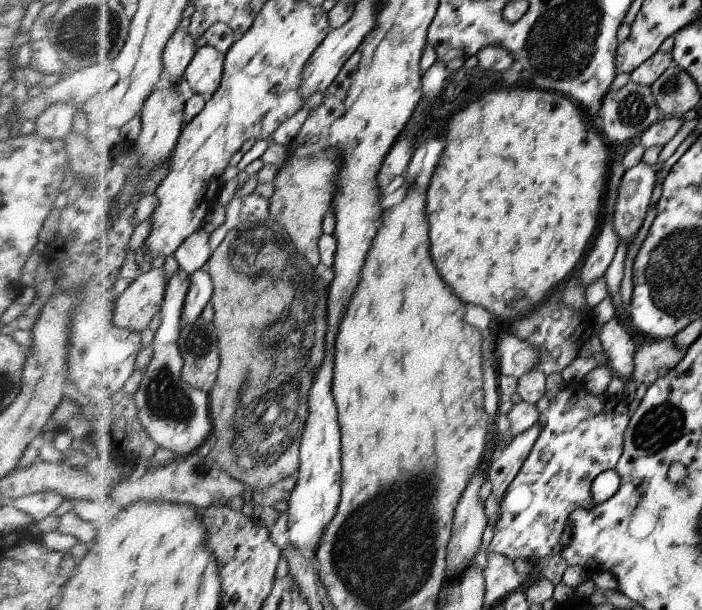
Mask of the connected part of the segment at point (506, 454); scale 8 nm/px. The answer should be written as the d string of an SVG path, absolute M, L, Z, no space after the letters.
M538 422L532 428L528 428L527 432L514 437L503 449L498 460L494 461L488 468L485 478L492 484L492 492L488 499L483 502L487 515L488 536L495 531L504 492L514 481L520 468L522 468L522 464L524 464L528 454L536 444L536 440L542 432L542 425Z

